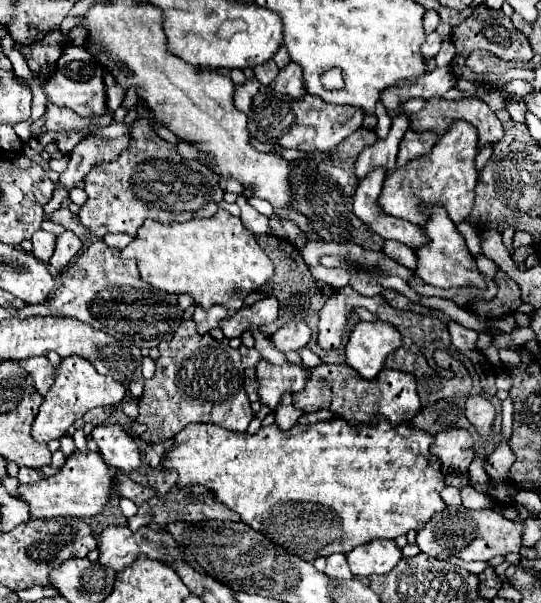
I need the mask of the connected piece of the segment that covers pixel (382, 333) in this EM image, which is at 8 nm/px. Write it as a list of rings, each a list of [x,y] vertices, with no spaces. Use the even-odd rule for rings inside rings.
[[[358,322],[346,344],[346,364],[352,366],[362,378],[374,378],[390,352],[402,344],[400,332],[388,322]]]

